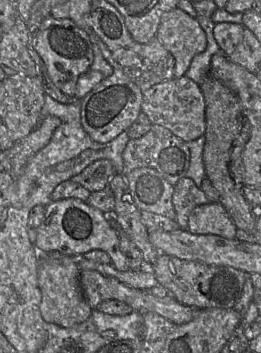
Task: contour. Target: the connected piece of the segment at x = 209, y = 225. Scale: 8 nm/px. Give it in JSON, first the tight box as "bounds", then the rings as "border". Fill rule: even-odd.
{"bounds":[188,202,238,239],"border":[[[220,202],[197,206],[188,219],[188,228],[193,234],[213,234],[227,239],[237,238],[238,228]]]}

